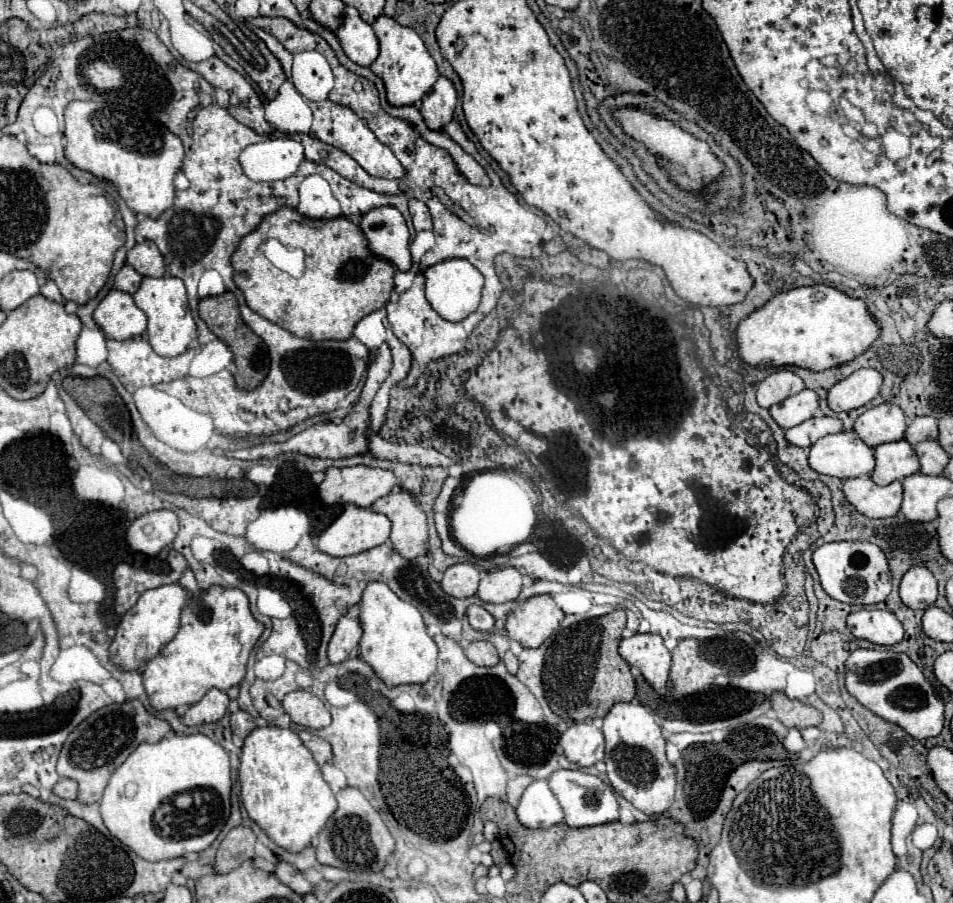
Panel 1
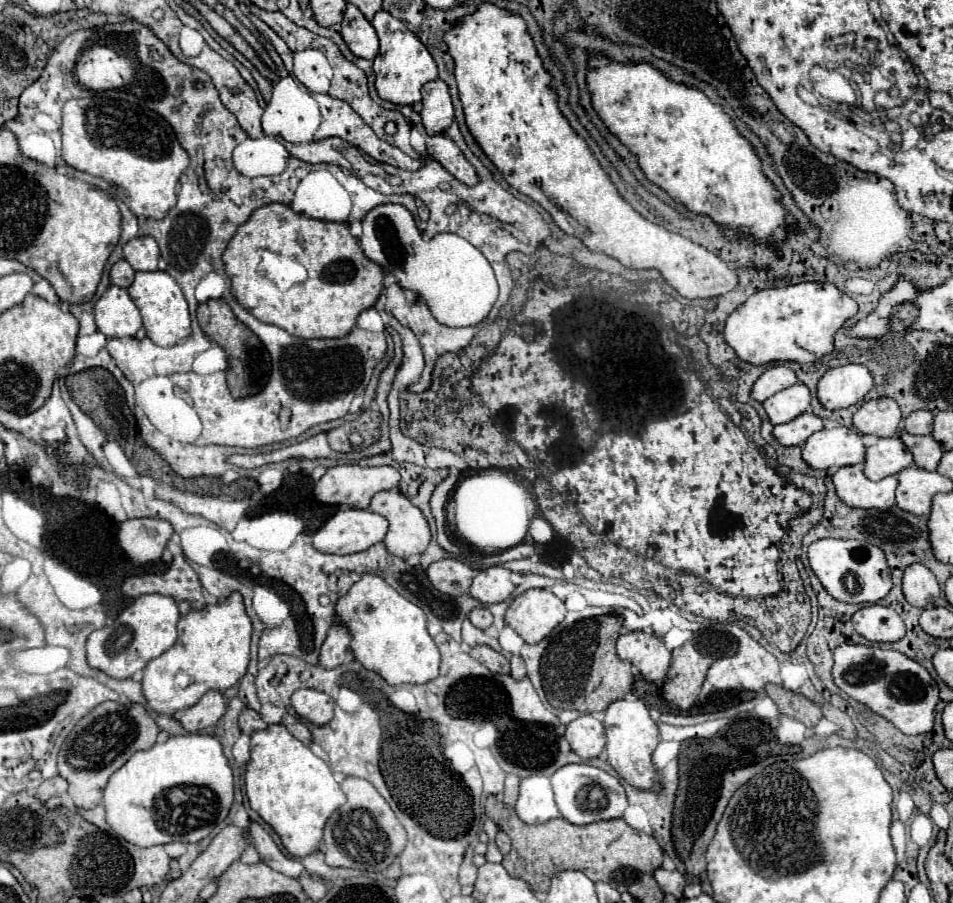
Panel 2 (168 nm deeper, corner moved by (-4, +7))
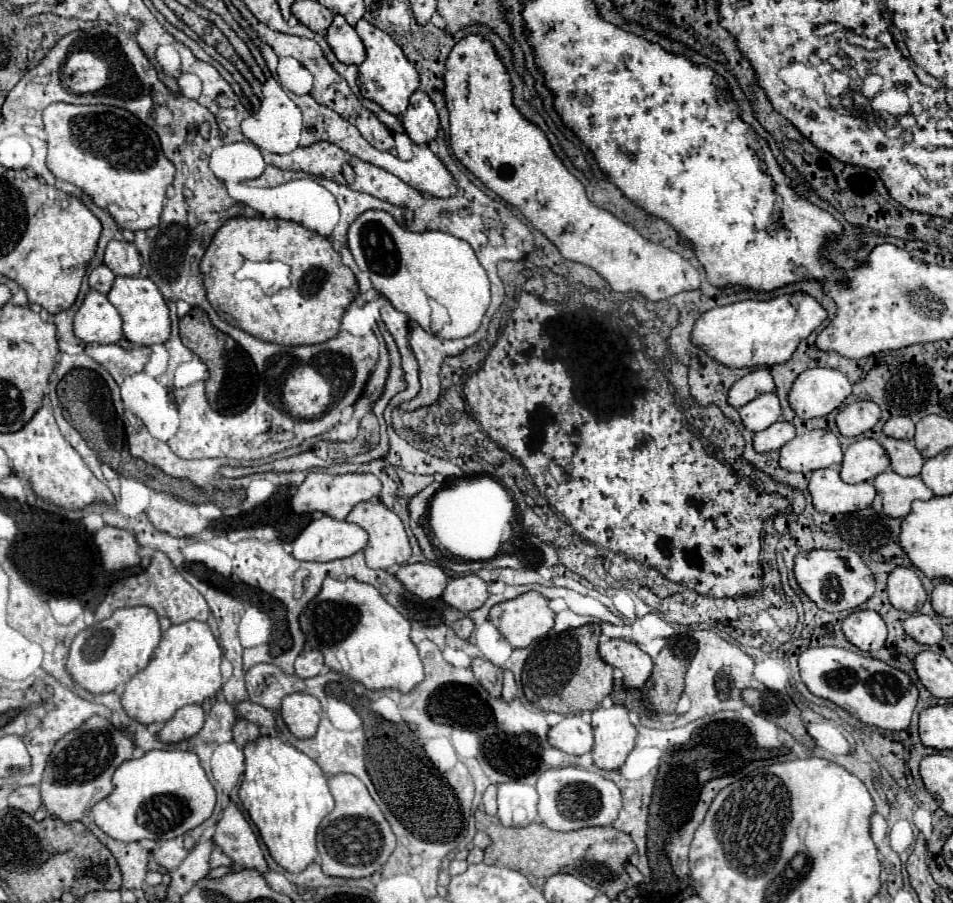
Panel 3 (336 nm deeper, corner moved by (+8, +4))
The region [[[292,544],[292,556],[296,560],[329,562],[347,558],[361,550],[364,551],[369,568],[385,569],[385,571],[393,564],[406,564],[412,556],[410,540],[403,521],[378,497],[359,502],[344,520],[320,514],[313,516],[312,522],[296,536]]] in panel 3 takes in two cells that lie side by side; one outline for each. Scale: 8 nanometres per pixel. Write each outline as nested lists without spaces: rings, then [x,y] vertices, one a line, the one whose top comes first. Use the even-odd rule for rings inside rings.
[[[378,497],[365,502],[359,502],[349,512],[347,520],[352,524],[361,526],[369,534],[369,541],[367,541],[364,549],[366,564],[369,568],[385,569],[387,571],[393,564],[406,564],[409,557],[412,556],[410,540],[403,521],[401,521],[396,512],[387,508],[387,505],[383,504]]]
[[[317,514],[292,541],[292,556],[301,561],[329,562],[347,558],[359,550],[364,551],[367,541],[369,541],[369,534],[361,526],[352,524],[347,519],[337,520],[332,516]]]

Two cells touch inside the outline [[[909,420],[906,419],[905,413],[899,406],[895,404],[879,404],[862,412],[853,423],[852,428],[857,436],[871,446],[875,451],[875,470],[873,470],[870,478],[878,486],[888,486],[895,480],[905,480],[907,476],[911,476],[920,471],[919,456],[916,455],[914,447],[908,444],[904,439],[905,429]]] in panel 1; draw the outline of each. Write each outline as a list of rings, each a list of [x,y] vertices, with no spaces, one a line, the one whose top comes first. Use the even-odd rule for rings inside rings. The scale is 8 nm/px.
[[[879,404],[862,412],[853,423],[857,436],[871,448],[904,440],[909,420],[895,404]]]
[[[907,440],[881,444],[874,448],[875,470],[870,478],[878,486],[888,486],[895,480],[905,480],[920,471],[919,456]]]

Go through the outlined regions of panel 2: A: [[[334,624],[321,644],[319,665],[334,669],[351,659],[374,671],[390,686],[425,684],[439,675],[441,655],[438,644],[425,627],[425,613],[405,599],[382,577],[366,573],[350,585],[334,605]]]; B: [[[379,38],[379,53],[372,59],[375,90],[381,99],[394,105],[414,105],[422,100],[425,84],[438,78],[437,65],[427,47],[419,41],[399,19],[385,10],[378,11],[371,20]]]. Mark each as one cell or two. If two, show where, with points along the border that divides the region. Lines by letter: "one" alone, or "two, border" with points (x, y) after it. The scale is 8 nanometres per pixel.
A: two, border (334, 622), (336, 621), (344, 626), (350, 634), (348, 644), (349, 657)
B: one

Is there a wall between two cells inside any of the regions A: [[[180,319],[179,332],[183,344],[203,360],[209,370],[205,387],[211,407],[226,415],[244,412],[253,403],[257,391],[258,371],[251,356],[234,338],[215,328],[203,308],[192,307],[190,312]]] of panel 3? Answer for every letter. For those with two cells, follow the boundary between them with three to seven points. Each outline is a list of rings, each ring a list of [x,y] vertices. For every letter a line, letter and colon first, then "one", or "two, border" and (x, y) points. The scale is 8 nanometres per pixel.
A: one

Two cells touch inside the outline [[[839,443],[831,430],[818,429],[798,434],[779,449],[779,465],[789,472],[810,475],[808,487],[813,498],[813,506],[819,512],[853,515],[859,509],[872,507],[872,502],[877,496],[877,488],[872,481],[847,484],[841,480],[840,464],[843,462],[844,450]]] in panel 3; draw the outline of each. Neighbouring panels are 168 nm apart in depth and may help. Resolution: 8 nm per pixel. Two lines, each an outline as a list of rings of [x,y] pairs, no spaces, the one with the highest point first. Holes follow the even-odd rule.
[[[811,430],[798,434],[779,449],[779,465],[789,472],[813,473],[820,468],[840,466],[844,450],[831,430]]]
[[[829,466],[809,474],[808,487],[815,509],[834,515],[853,515],[859,509],[872,507],[877,496],[872,481],[847,484],[841,480],[840,472],[840,466]]]

